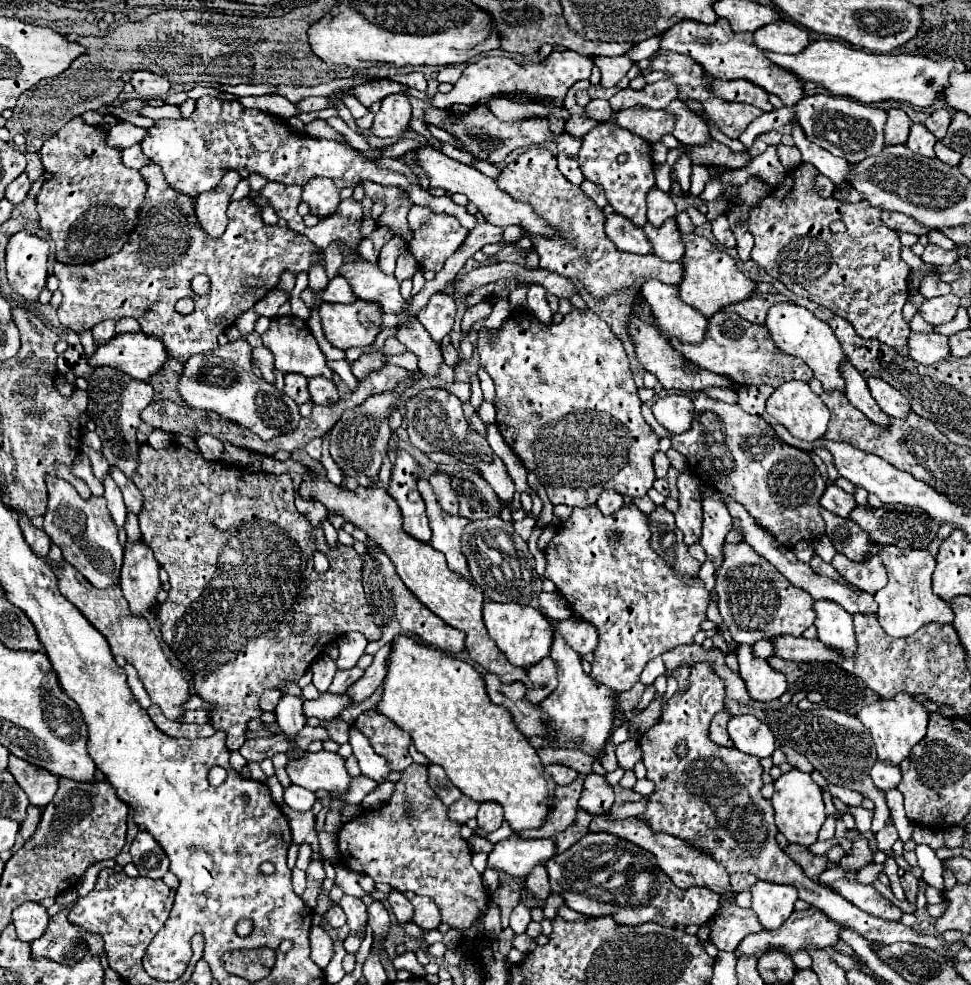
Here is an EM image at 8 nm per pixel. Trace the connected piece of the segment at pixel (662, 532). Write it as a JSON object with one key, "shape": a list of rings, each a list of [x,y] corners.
{"shape":[[[657,505],[655,511],[647,515],[647,521],[651,531],[651,547],[655,549],[655,553],[661,555],[679,573],[699,573],[701,563],[689,555],[687,545],[683,543],[683,533],[677,531],[673,513],[667,511],[663,505]]]}

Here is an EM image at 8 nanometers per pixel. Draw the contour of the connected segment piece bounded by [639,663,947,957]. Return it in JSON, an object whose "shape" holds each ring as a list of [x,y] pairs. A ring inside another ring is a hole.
{"shape":[[[693,665],[687,689],[677,691],[665,703],[661,719],[639,737],[647,779],[655,783],[655,793],[649,797],[651,803],[639,817],[647,819],[653,825],[653,831],[663,831],[689,841],[693,847],[711,855],[729,873],[753,873],[761,881],[793,885],[799,891],[799,899],[821,909],[829,919],[857,931],[867,941],[881,941],[887,945],[907,941],[935,949],[947,957],[947,945],[935,935],[921,935],[903,923],[873,917],[855,905],[849,905],[845,897],[837,897],[833,889],[821,887],[803,875],[801,867],[795,865],[775,841],[777,827],[773,805],[761,795],[761,759],[741,753],[735,747],[719,747],[709,741],[709,723],[719,711],[727,711],[725,681],[713,673],[711,665]],[[679,743],[687,745],[687,755],[683,757],[677,755]]]}

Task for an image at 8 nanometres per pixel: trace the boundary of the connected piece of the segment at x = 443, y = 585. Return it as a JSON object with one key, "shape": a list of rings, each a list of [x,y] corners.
{"shape":[[[307,469],[307,475],[303,477],[299,485],[299,493],[305,499],[317,499],[321,501],[329,511],[341,515],[345,521],[353,523],[357,529],[365,531],[367,537],[391,557],[391,561],[397,567],[397,573],[405,587],[417,595],[417,599],[429,607],[437,617],[441,617],[447,625],[455,629],[465,629],[467,633],[467,653],[469,657],[479,663],[489,673],[495,673],[503,683],[513,681],[527,681],[527,673],[523,667],[515,667],[507,661],[507,657],[499,651],[495,641],[489,637],[487,627],[483,623],[483,593],[469,585],[469,581],[463,581],[459,575],[451,573],[445,557],[441,551],[433,549],[429,543],[417,541],[401,527],[401,511],[397,507],[397,501],[381,487],[373,489],[357,489],[357,493],[349,493],[343,485],[331,483],[327,477],[317,475],[313,469]]]}

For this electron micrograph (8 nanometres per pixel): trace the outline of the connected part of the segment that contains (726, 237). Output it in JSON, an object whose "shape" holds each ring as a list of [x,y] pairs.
{"shape":[[[725,213],[717,215],[717,217],[711,221],[711,227],[713,227],[713,235],[715,235],[715,239],[717,239],[721,245],[725,245],[725,247],[735,247],[737,241],[735,241],[733,231],[729,229],[729,223],[727,223]]]}

